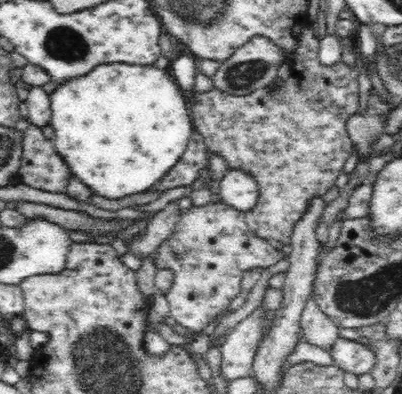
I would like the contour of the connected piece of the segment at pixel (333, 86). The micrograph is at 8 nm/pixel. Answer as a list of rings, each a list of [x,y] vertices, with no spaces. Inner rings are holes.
[[[314,24],[309,25],[302,29],[299,35],[298,47],[296,51],[296,59],[290,63],[289,68],[289,79],[278,79],[275,78],[272,83],[268,86],[262,88],[261,90],[256,90],[250,95],[234,96],[228,95],[216,88],[210,89],[210,91],[204,91],[200,93],[199,91],[192,91],[188,94],[188,108],[191,112],[191,117],[193,120],[193,127],[200,134],[204,135],[204,142],[208,146],[208,150],[211,154],[216,154],[217,156],[223,157],[226,160],[226,165],[230,170],[242,170],[247,176],[250,176],[252,180],[258,185],[259,188],[259,199],[257,204],[245,213],[246,223],[248,224],[249,231],[254,235],[261,237],[262,239],[270,241],[280,241],[284,244],[291,243],[291,235],[293,234],[294,228],[297,226],[299,219],[305,214],[305,211],[309,209],[311,200],[316,199],[316,197],[321,197],[334,186],[340,171],[344,167],[344,163],[350,153],[352,153],[353,142],[348,135],[346,130],[346,121],[351,119],[352,115],[359,114],[360,111],[360,87],[358,87],[358,75],[360,75],[361,64],[356,61],[356,68],[352,69],[350,65],[345,65],[342,61],[338,63],[332,63],[332,65],[324,65],[319,58],[320,42],[318,42],[318,37],[314,35]]]

